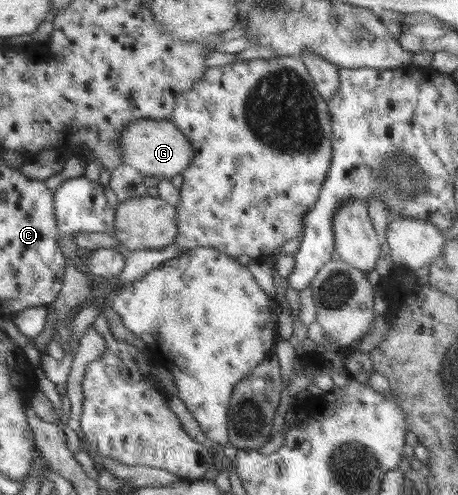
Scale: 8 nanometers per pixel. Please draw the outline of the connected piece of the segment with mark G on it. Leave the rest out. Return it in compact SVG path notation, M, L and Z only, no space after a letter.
M168 119L134 120L122 130L119 150L122 164L136 168L141 174L171 179L189 166L194 152L186 136Z

